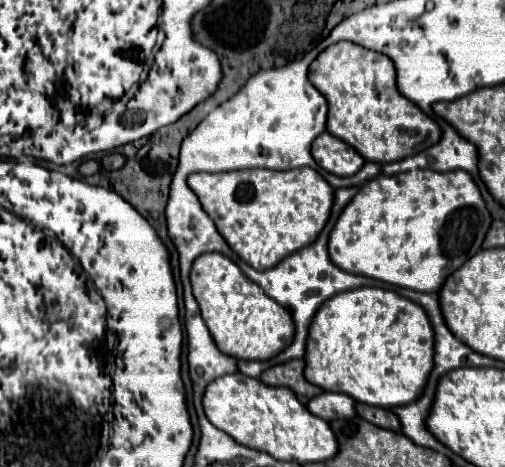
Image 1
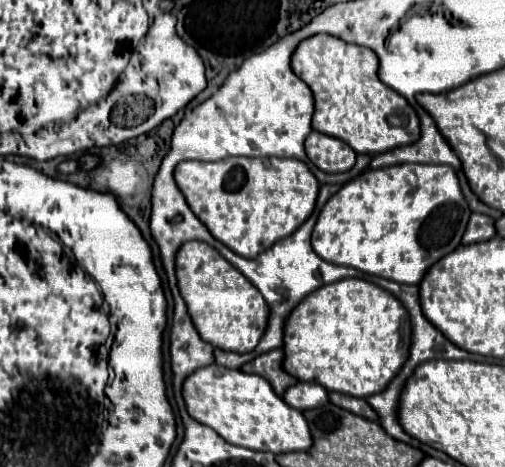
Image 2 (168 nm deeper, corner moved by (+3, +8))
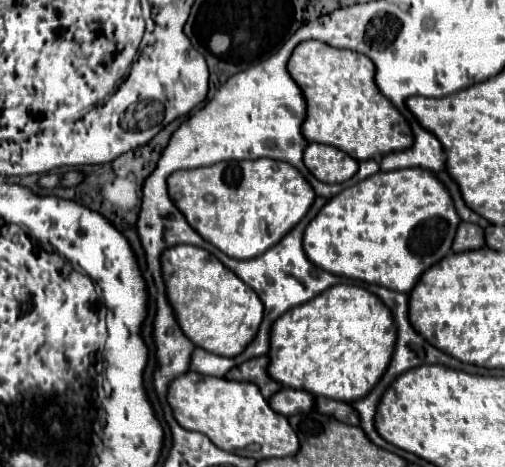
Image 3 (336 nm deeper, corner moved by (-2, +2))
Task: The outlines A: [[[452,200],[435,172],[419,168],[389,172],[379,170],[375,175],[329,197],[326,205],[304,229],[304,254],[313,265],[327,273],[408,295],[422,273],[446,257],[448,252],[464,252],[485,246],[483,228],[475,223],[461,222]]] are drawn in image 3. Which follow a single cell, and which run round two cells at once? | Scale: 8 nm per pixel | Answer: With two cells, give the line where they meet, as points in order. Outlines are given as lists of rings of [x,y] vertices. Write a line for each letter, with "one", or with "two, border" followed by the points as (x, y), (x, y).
A: two, border (461, 223), (456, 228), (450, 248), (451, 251)

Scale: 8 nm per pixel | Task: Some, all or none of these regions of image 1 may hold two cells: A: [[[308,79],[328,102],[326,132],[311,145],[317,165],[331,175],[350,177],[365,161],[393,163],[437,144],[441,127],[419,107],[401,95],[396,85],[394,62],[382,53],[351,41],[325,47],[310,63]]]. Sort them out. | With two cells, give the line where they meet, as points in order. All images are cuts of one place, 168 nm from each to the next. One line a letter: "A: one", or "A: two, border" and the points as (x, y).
A: two, border (326, 132), (347, 142), (365, 160)

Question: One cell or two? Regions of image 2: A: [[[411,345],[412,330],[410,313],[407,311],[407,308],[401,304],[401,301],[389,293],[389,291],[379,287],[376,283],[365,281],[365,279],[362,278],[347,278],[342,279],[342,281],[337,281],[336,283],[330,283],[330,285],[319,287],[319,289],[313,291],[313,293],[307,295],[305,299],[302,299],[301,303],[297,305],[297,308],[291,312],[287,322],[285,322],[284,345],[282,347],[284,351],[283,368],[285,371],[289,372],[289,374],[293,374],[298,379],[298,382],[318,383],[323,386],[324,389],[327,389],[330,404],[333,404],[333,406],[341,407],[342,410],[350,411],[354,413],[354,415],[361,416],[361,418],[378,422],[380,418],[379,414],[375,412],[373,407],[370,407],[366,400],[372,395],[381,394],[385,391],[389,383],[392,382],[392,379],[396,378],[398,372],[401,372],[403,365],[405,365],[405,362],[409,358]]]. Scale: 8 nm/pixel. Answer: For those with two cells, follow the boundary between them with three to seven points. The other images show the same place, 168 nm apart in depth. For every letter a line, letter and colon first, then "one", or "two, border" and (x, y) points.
A: two, border (329, 392), (337, 391), (366, 399)

